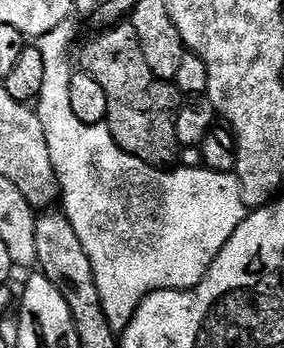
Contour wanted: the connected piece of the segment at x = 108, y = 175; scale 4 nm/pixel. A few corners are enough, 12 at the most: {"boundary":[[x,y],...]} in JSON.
{"boundary":[[73,17],[36,100],[108,324],[199,286],[248,209],[231,175],[128,156],[72,112]]}

